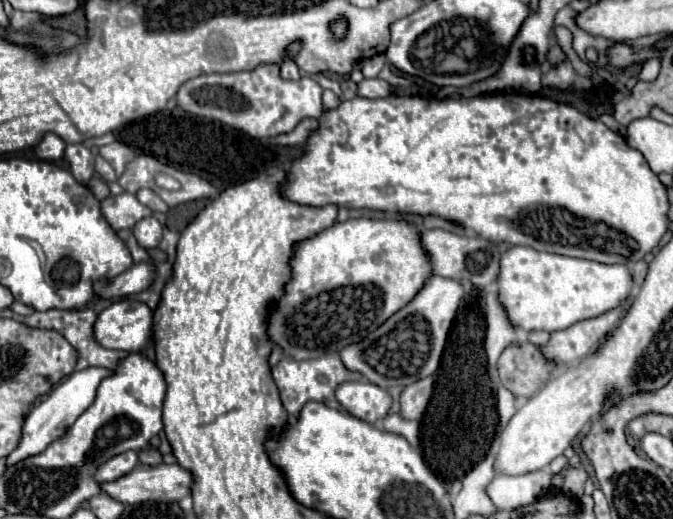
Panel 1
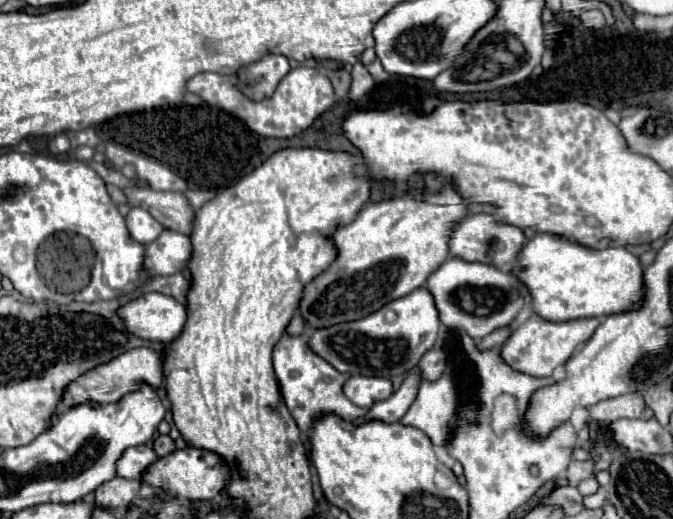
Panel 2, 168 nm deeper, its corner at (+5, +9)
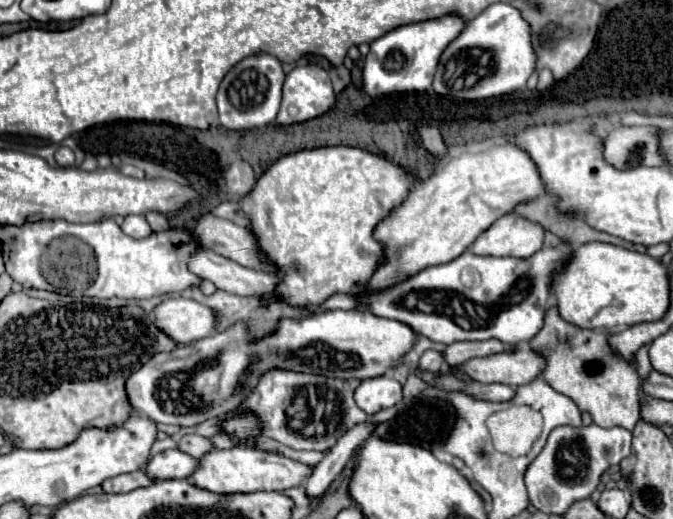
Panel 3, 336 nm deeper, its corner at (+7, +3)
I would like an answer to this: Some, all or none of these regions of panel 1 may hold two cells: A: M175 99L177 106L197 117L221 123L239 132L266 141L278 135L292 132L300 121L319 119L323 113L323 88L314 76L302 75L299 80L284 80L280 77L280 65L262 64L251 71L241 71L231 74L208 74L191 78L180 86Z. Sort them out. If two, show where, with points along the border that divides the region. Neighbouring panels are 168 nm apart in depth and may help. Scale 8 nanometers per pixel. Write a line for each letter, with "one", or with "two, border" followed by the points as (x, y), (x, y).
A: one

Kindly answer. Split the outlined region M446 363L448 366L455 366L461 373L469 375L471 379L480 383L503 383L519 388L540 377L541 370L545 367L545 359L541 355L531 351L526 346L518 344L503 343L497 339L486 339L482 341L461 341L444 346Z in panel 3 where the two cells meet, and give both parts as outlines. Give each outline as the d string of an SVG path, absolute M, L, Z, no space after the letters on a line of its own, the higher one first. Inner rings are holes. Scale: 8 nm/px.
M497 339L461 341L444 346L444 353L448 366L457 366L469 359L514 352L518 347L520 347L518 344L503 343Z
M520 346L514 352L469 359L454 368L480 383L503 383L519 388L540 377L545 363L541 355Z

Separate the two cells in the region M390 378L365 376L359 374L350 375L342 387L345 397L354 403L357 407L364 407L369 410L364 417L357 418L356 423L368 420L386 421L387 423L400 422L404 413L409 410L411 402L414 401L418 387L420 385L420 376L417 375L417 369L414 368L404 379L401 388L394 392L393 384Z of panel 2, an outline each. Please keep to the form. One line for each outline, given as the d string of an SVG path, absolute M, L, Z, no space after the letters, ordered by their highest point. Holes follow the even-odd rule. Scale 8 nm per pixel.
M412 369L399 390L391 394L389 399L375 403L364 417L357 418L356 423L368 420L386 421L387 423L400 422L401 417L414 401L420 382L417 369Z
M352 374L343 384L342 391L355 406L371 410L375 403L389 399L394 393L391 382L390 378Z

